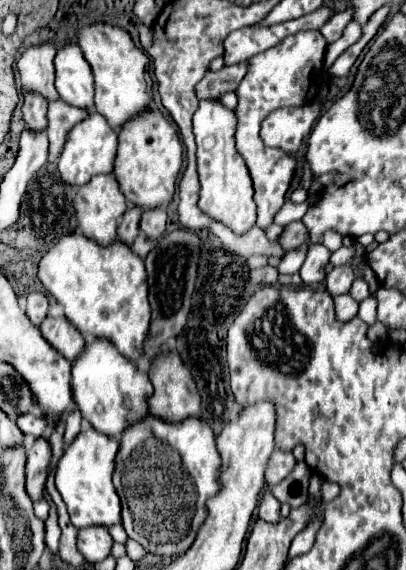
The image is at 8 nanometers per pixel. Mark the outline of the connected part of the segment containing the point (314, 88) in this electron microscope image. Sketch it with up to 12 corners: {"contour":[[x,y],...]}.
{"contour":[[308,30],[248,62],[236,148],[272,224],[296,168],[260,138],[264,118],[318,94],[326,40]]}

